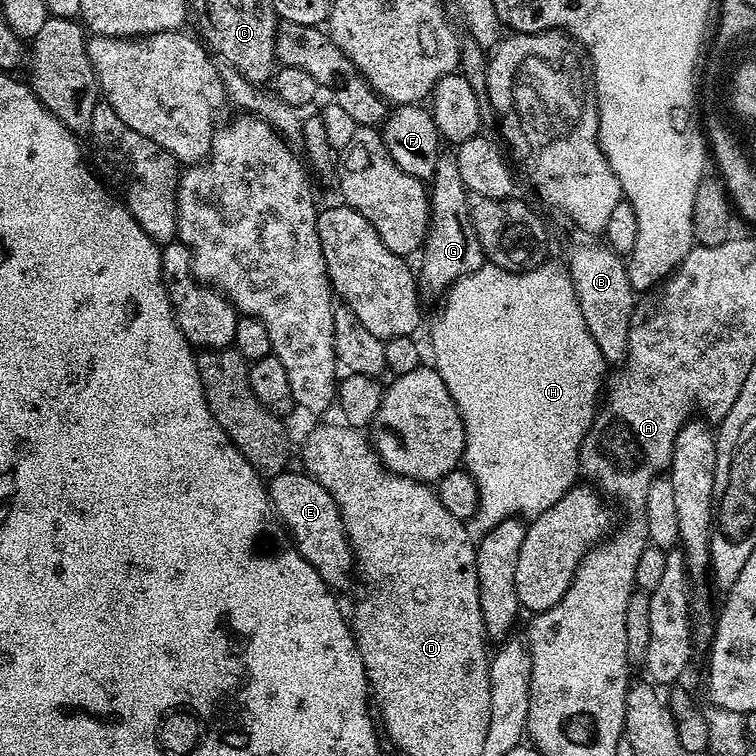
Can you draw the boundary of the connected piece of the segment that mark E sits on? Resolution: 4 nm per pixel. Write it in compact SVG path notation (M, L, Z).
M286 470L267 481L268 501L272 503L275 519L286 529L287 535L302 554L302 558L306 558L306 562L310 562L310 566L314 566L314 570L318 570L318 574L327 582L328 587L343 594L351 586L352 576L354 580L354 557L344 529L340 508L326 490L326 486L319 484L314 477L303 470L292 471Z

